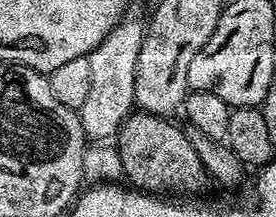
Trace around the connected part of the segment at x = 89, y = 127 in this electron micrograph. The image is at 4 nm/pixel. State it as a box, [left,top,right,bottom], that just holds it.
[78,23,145,142]

